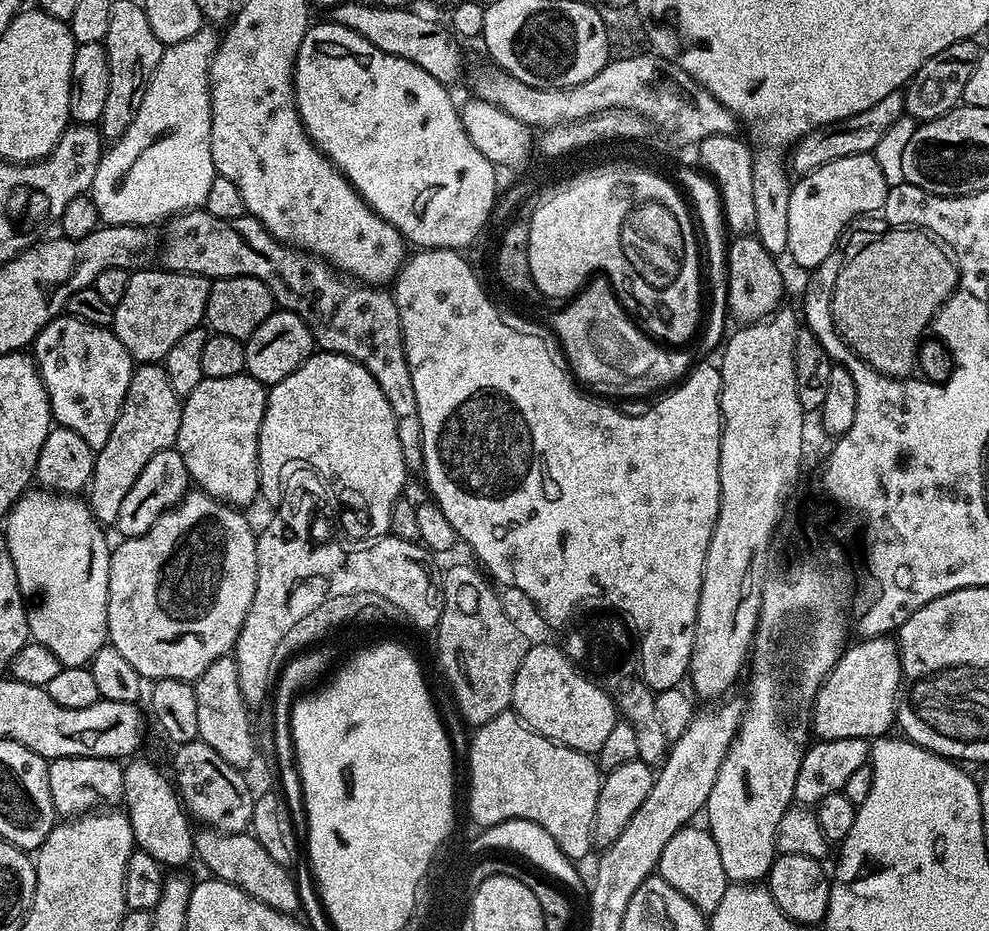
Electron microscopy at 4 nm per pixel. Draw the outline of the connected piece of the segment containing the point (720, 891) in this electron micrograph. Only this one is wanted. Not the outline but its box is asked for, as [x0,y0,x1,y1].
[657,825,730,914]

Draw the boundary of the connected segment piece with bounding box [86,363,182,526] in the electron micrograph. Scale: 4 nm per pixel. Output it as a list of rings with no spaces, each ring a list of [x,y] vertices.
[[[159,363],[140,364],[130,378],[130,390],[122,402],[118,422],[106,438],[106,446],[95,453],[92,478],[86,489],[86,499],[94,518],[105,526],[115,525],[118,510],[126,498],[130,486],[142,474],[146,462],[161,450],[173,447],[178,438],[178,426],[182,422],[182,397],[170,386],[170,378]]]

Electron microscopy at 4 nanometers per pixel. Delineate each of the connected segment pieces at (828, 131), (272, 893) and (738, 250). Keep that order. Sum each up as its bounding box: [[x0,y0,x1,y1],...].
[[791,92,905,177],[194,830,300,913],[727,234,784,322]]

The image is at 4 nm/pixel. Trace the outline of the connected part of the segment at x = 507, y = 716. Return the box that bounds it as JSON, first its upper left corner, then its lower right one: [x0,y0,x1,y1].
[468,710,602,862]

